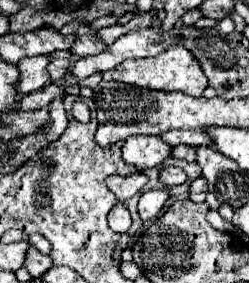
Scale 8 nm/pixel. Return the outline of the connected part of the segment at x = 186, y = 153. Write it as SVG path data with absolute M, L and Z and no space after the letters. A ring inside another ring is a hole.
M174 146L172 156L180 158L180 160L186 160L186 162L194 162L196 160L196 148L192 148L192 146Z

